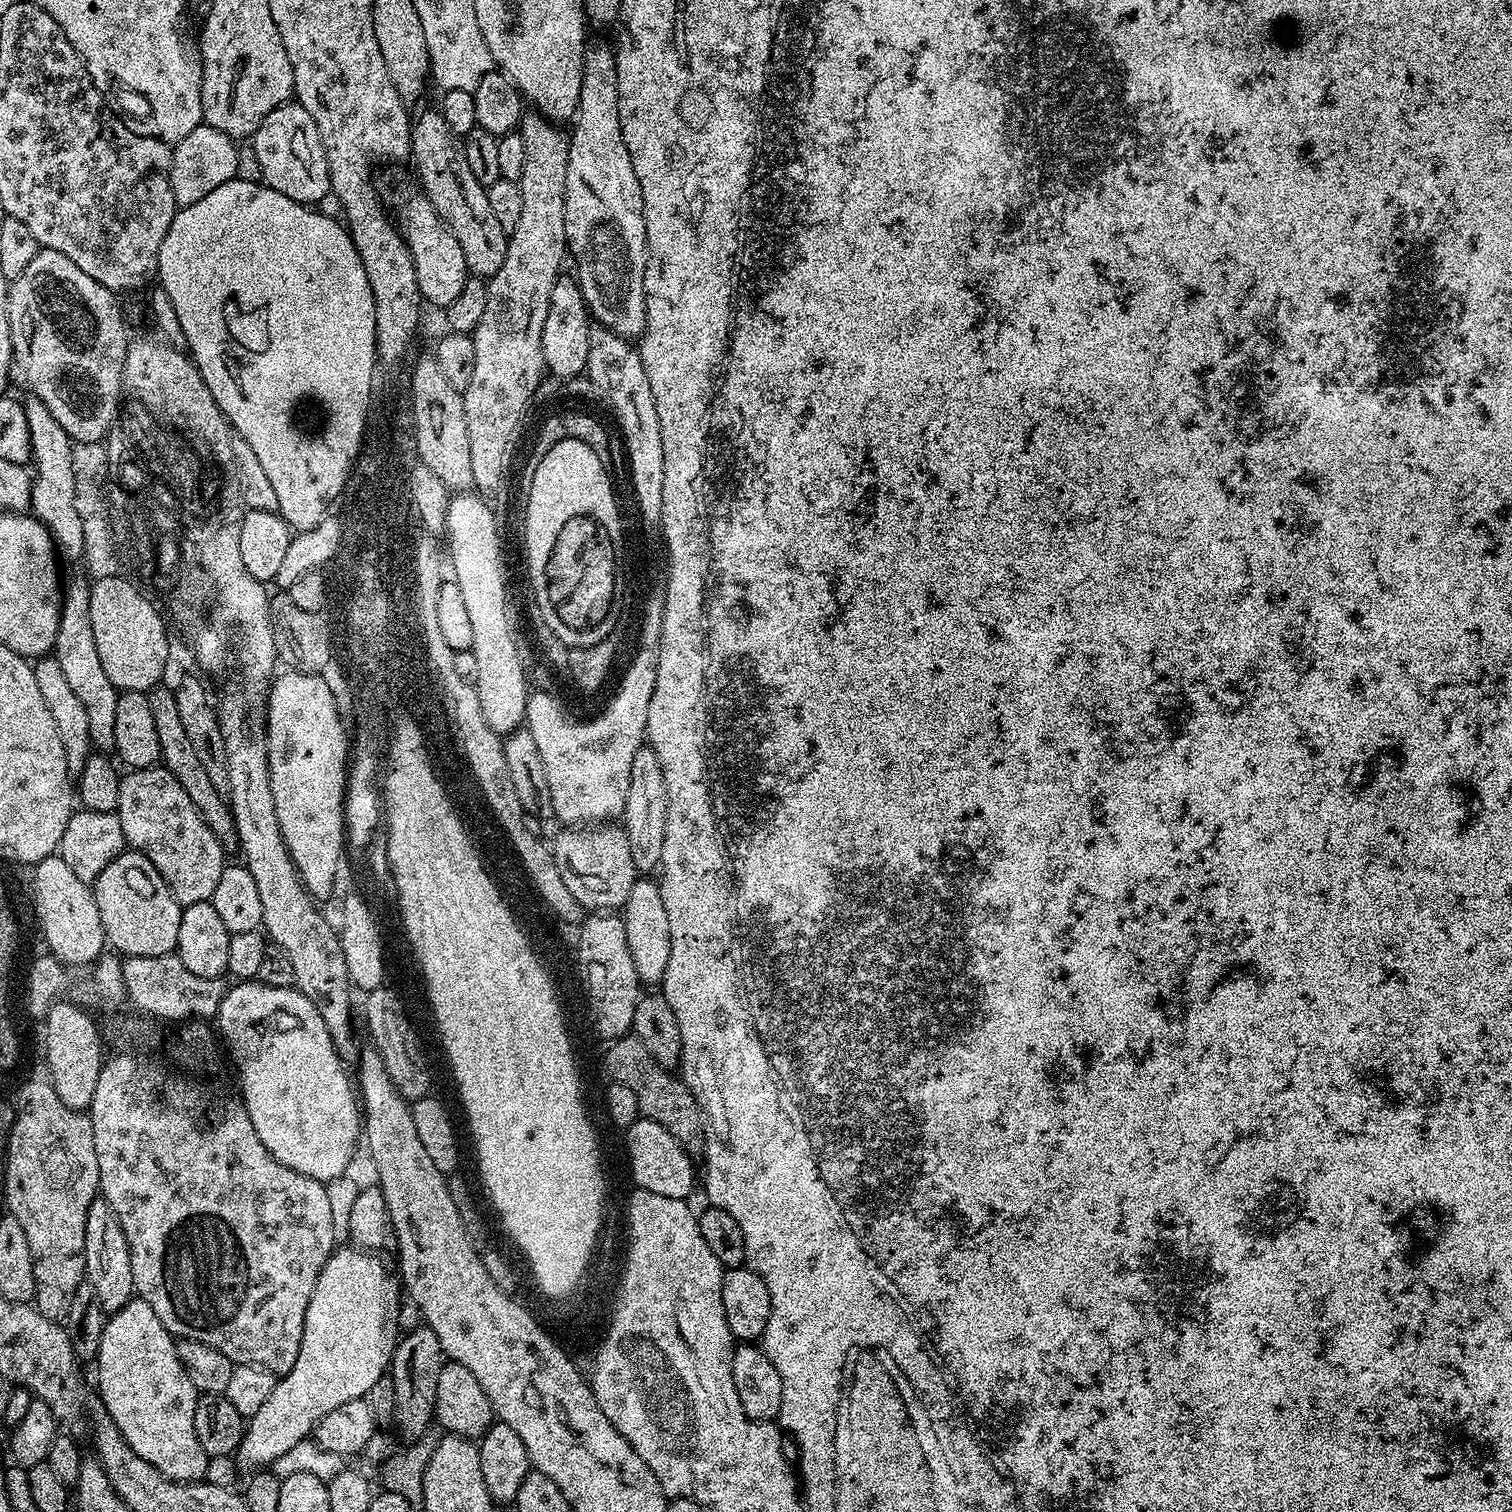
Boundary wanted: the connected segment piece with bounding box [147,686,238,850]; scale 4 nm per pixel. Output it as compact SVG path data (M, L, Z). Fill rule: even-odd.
M157 686L147 693L154 726L158 729L158 746L163 767L167 768L170 774L174 774L174 778L178 778L182 790L186 790L186 794L190 794L190 802L194 802L194 810L198 810L198 814L202 814L202 822L206 822L206 826L210 826L214 838L218 838L218 842L226 850L235 849L238 841L231 807L226 801L225 795L217 790L214 782L210 782L210 777L206 775L202 762L198 762L198 753L194 750L190 737L186 735L186 729L182 727L182 721L178 715L175 691L171 687L164 687Z

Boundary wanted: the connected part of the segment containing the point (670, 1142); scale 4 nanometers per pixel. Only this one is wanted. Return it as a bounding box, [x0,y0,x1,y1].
[626,1118,697,1200]

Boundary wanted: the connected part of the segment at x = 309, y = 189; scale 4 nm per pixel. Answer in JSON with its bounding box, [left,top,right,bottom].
[250,102,332,206]

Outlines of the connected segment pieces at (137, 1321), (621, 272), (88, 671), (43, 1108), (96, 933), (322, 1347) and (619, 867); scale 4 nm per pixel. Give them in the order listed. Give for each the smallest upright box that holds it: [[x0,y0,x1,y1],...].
[[94,1298,210,1482],[564,43,648,338],[54,579,118,754],[4,1071,100,1322],[32,854,106,966],[234,1246,402,1469],[551,822,638,910]]

